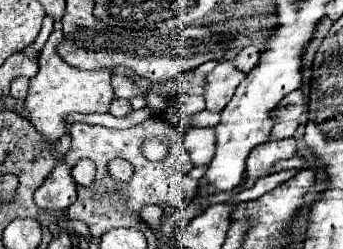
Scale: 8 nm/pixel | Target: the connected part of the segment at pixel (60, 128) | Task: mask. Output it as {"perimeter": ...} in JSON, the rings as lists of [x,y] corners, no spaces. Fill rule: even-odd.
{"perimeter":[[[53,31],[40,53],[40,71],[36,77],[30,79],[28,97],[24,101],[24,109],[30,113],[28,119],[36,127],[36,131],[44,137],[46,145],[52,155],[58,157],[54,151],[54,141],[64,137],[68,133],[66,117],[70,113],[108,113],[108,105],[114,97],[112,93],[112,71],[110,69],[98,69],[98,71],[82,71],[64,63],[56,52],[57,45],[64,39],[62,31]]]}

